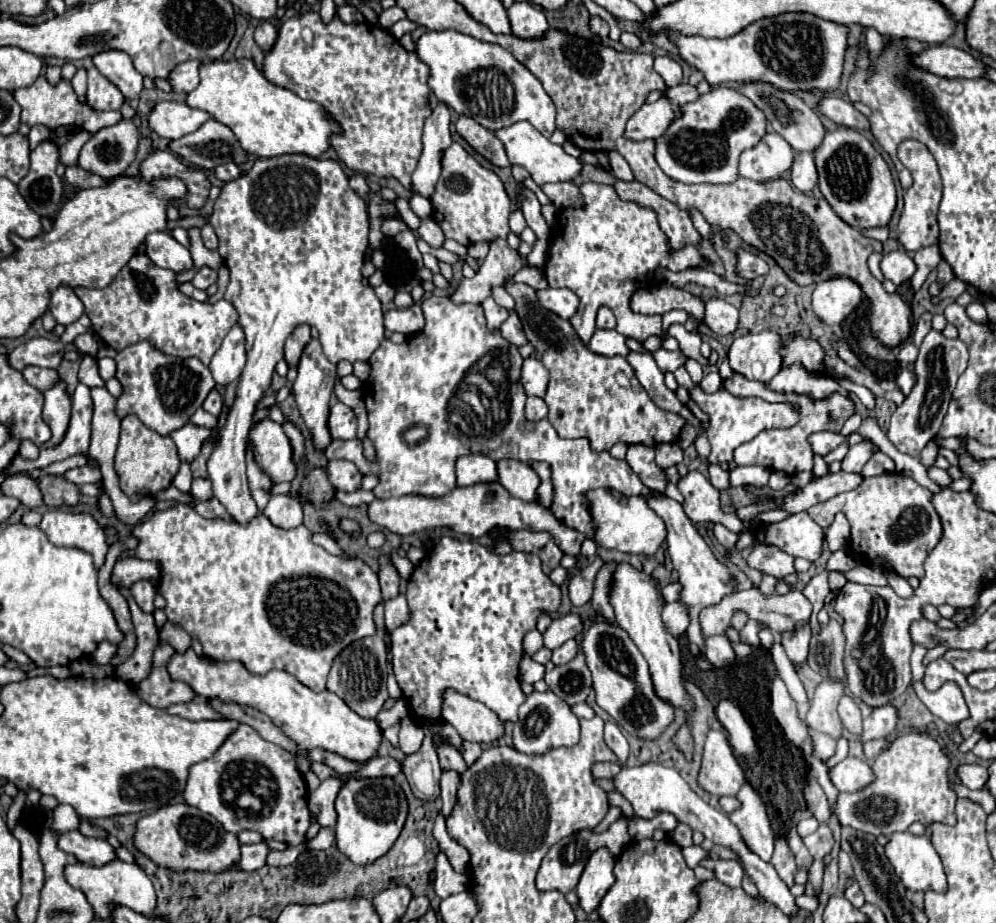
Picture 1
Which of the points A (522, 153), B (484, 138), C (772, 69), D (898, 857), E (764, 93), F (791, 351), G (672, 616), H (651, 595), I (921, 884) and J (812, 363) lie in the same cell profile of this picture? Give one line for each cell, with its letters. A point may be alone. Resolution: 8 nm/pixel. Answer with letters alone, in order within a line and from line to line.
A
B
C
D I
E
F J
G
H

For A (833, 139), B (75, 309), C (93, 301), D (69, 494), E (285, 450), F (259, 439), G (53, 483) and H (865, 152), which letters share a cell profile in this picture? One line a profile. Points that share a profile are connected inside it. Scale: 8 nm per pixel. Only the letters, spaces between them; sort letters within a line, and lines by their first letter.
A H
B
C
D G
E F

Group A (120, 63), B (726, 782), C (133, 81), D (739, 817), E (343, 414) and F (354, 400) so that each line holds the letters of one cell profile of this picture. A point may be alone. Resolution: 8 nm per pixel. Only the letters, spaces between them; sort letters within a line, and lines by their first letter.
A C
B
D
E
F

